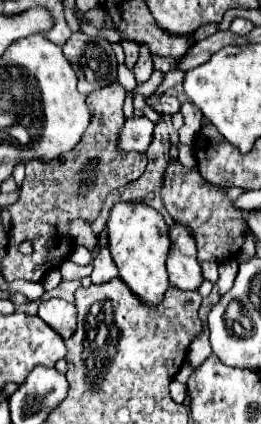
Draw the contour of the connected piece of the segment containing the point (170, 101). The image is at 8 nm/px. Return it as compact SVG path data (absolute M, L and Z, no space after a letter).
M162 94L162 96L148 96L146 102L160 114L176 114L180 112L180 102L174 96Z

